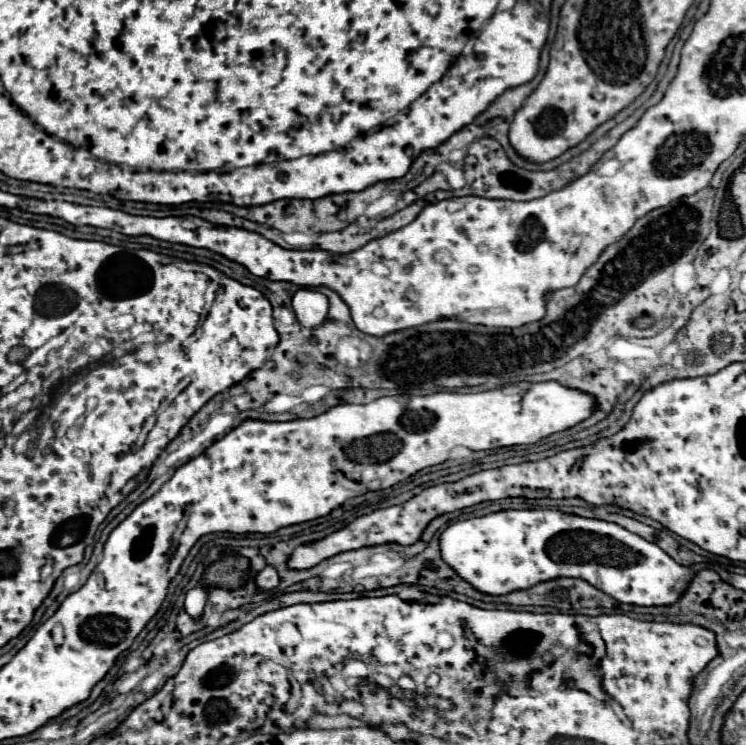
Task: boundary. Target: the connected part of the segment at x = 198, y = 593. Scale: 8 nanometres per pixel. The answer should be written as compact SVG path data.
M193 588L187 592L185 596L185 612L193 618L193 620L199 620L203 616L203 606L205 606L205 600L207 600L207 594L203 588Z

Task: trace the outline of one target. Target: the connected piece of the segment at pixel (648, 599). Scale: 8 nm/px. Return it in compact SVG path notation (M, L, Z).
M558 509L501 510L481 518L453 522L439 538L443 560L477 592L503 596L515 590L531 588L555 578L581 578L591 586L613 596L617 602L635 606L671 606L687 592L695 570L677 564L657 544L625 530L619 524L581 518Z

